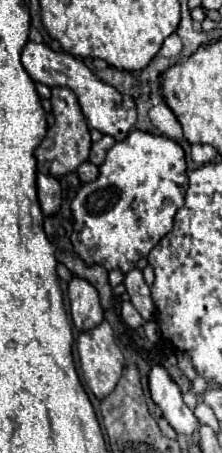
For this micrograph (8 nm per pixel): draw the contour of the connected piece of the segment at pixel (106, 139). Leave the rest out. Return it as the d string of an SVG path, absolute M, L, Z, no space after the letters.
M104 135L98 143L94 143L94 145L92 145L92 151L90 151L90 161L92 161L94 165L102 165L102 161L104 161L104 157L106 157L108 149L110 149L114 143L116 143L116 139L114 139L114 137Z

